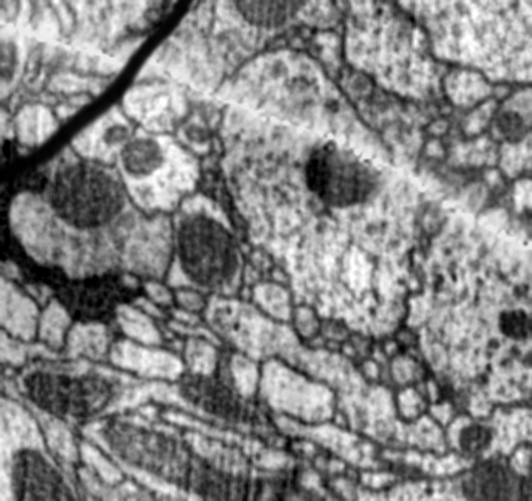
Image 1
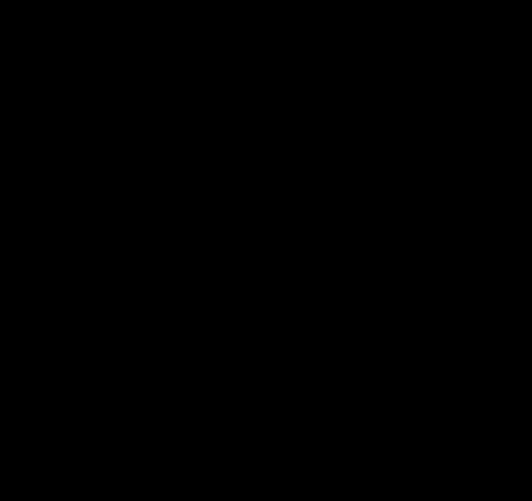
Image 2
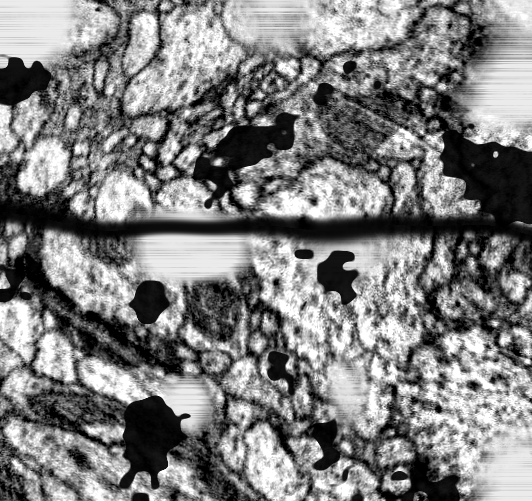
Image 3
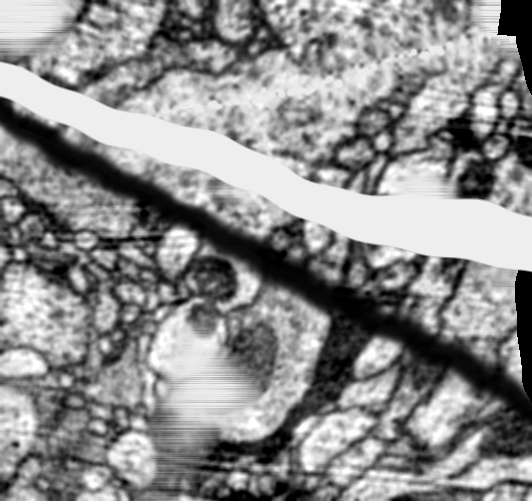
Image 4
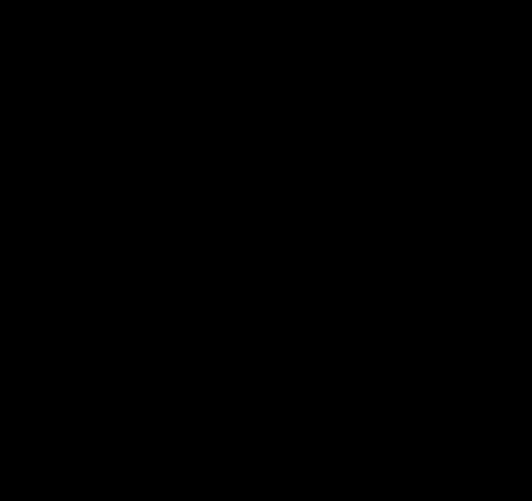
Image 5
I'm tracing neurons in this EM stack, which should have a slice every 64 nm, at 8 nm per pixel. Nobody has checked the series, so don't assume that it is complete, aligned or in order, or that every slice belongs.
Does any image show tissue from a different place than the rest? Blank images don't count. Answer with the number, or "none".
none

